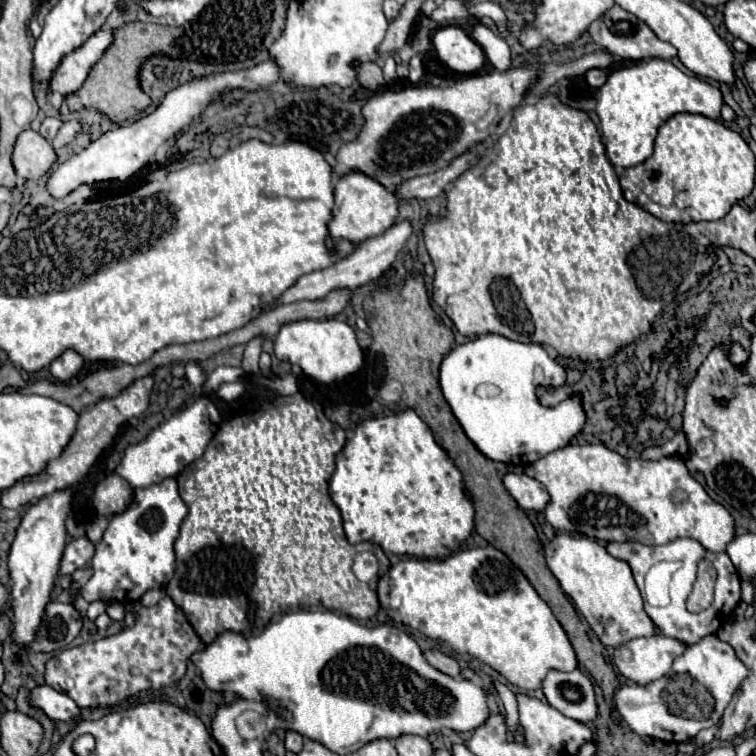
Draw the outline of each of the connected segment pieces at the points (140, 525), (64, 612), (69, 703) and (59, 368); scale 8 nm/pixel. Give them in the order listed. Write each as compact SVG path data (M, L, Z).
M166 478L150 488L134 490L134 502L122 514L112 516L108 528L104 530L102 542L96 544L96 554L92 558L94 574L82 586L82 598L86 602L116 600L130 604L138 602L148 590L164 588L174 576L174 542L184 516L186 504L178 494L178 484L174 478Z
M48 602L44 618L36 630L36 640L28 648L36 652L58 652L78 636L80 628L80 614L72 604Z
M48 684L36 686L32 692L28 692L28 704L40 708L50 720L60 720L60 722L78 718L80 714L76 702L70 696L54 690Z
M66 350L66 352L62 352L62 354L50 364L50 374L52 374L56 380L66 382L66 380L70 380L72 376L76 376L76 374L80 372L82 364L84 364L84 360L82 360L82 356L80 356L78 352Z

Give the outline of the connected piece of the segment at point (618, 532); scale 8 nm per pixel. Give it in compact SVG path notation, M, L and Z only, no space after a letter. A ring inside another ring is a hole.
M568 444L532 462L526 474L546 486L550 502L544 516L556 530L604 542L632 540L640 544L666 544L684 536L700 542L708 552L724 552L734 540L734 516L708 496L678 458L662 458L658 462L628 460L604 444ZM676 490L686 494L680 504L670 500Z

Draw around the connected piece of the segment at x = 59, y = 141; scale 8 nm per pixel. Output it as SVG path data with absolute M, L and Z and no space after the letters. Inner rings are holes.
M76 120L64 122L64 124L62 124L62 128L58 130L58 134L54 136L54 140L52 140L52 146L54 146L54 148L62 148L64 144L72 142L72 140L74 140L74 136L76 136L78 132L80 132L80 124L78 124Z

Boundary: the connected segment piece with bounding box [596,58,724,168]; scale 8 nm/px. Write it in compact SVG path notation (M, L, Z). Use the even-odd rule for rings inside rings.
M652 58L652 60L642 60L634 66L626 66L626 68L618 68L614 70L606 84L596 92L596 114L600 118L599 130L606 138L606 154L608 160L614 166L636 166L640 162L644 162L650 154L652 154L652 146L654 146L654 138L658 132L658 126L664 124L670 116L678 114L678 112L690 112L690 114L702 114L706 118L712 120L720 120L720 108L724 104L722 92L708 84L706 80L698 78L698 76L688 76L682 70L678 70L670 60L662 60L662 58Z

